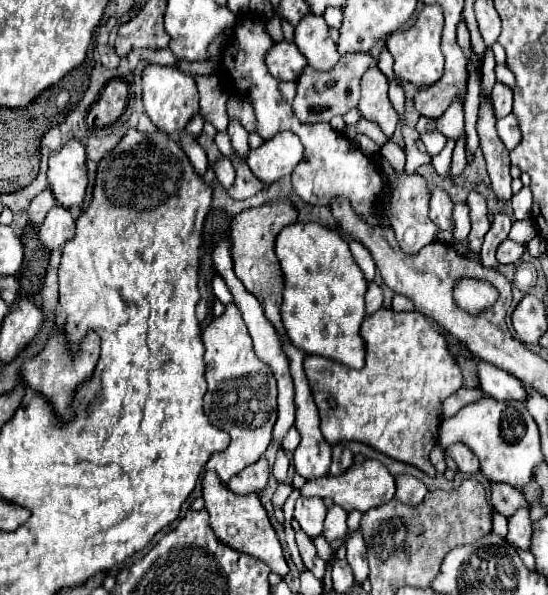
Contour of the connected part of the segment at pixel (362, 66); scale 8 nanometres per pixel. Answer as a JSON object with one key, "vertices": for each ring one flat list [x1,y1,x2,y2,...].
{"vertices":[[348,53,340,59,340,63,334,67,334,71,316,71,306,67,302,77,298,79,298,95,294,99,294,113,304,123,318,123,318,121,330,121,336,115,344,115,350,109,358,107,360,99,360,77,370,67,376,65,378,59,370,53]]}

